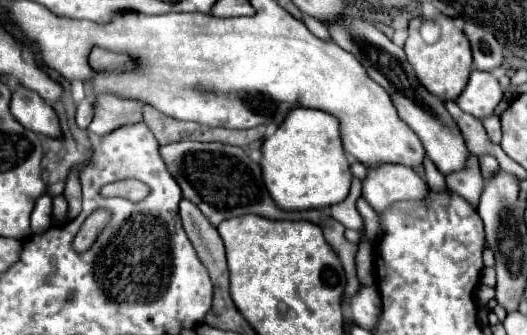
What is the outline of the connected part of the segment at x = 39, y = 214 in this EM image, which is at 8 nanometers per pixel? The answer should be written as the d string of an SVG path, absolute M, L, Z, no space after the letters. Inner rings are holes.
M42 194L32 212L32 230L34 232L44 232L52 224L52 198L48 194Z

